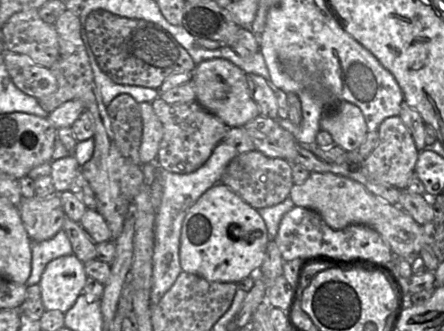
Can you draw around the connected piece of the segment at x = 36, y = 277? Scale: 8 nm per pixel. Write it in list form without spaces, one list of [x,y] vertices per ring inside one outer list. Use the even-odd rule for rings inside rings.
[[[63,229],[49,240],[32,242],[31,250],[31,274],[27,285],[40,283],[41,276],[50,261],[73,254],[71,242]]]

